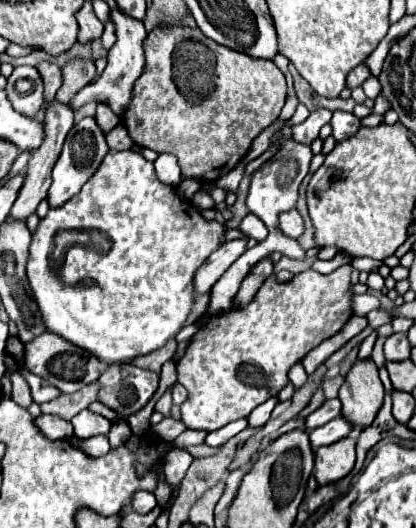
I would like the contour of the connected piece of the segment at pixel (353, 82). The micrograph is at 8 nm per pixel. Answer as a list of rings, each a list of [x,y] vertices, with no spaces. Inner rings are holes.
[[[360,64],[356,70],[352,70],[350,72],[350,76],[348,76],[348,88],[358,88],[358,86],[362,86],[368,78],[370,78],[372,74],[368,74],[368,64]]]

